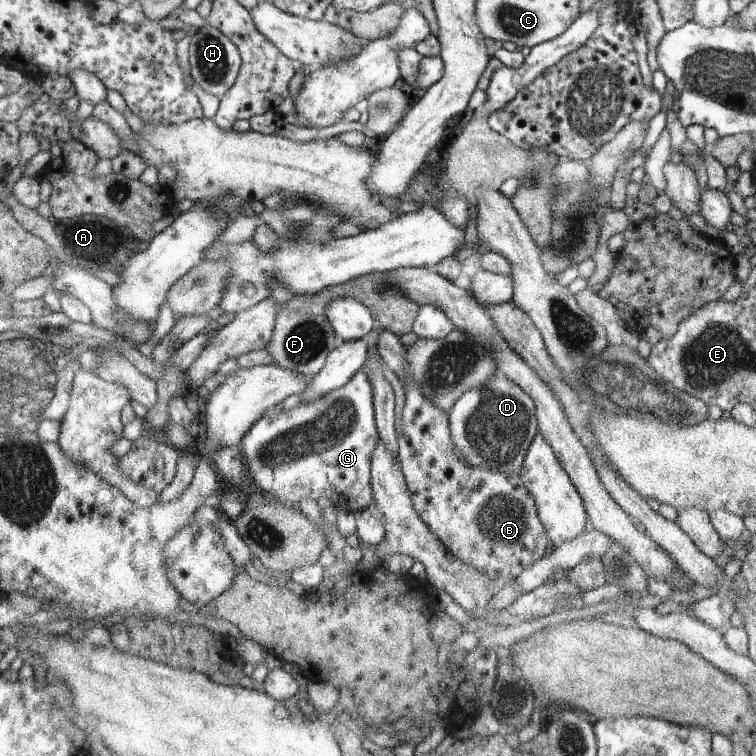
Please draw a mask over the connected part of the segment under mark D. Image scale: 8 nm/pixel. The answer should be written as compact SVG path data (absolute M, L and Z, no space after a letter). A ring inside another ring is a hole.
M495 376L489 388L466 392L450 410L451 438L459 456L468 464L483 470L521 472L526 452L539 432L536 402L507 376ZM527 426L527 440L525 440ZM523 450L523 452L521 452Z

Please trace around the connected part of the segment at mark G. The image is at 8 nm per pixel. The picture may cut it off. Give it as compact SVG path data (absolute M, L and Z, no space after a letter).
M363 368L343 388L328 392L313 402L302 402L276 416L272 412L265 413L239 444L243 462L249 468L253 483L261 491L271 492L275 501L288 506L325 497L337 509L353 514L370 508L374 503L374 490L370 483L373 456L377 447L381 446L374 398L374 384Z

